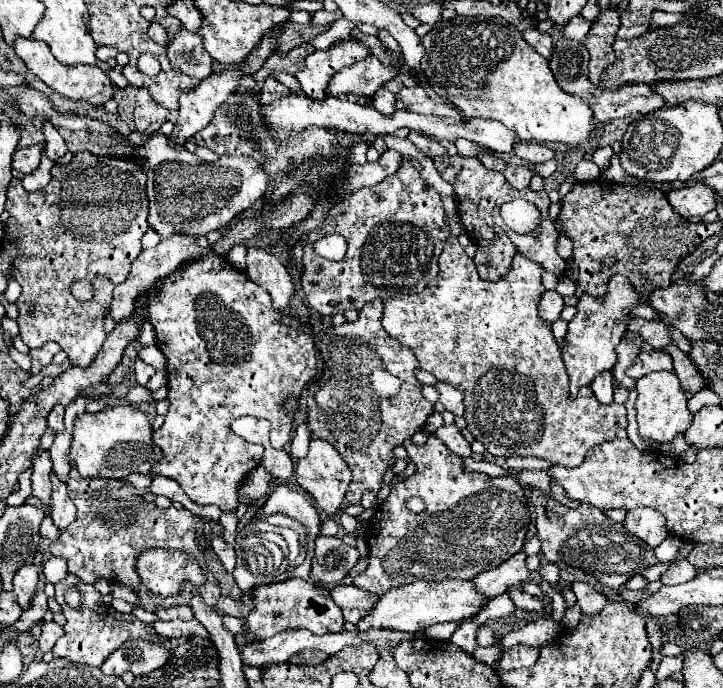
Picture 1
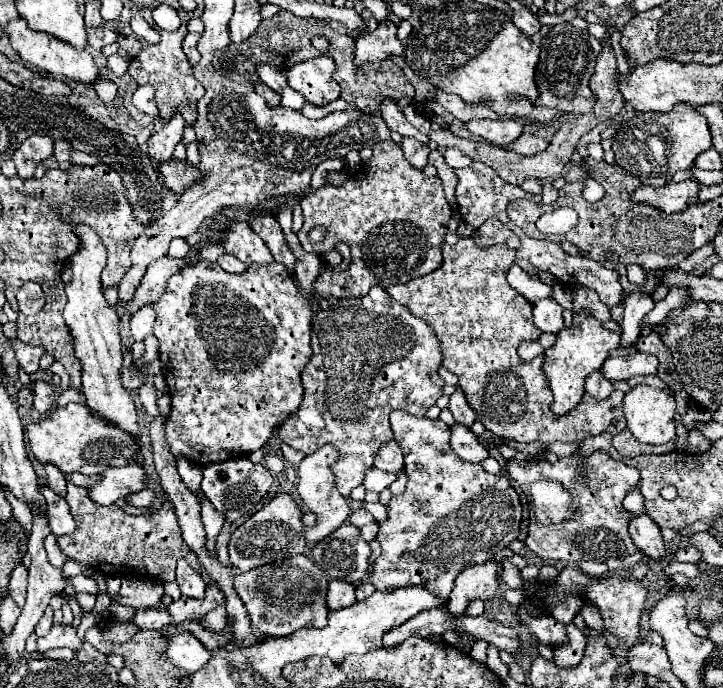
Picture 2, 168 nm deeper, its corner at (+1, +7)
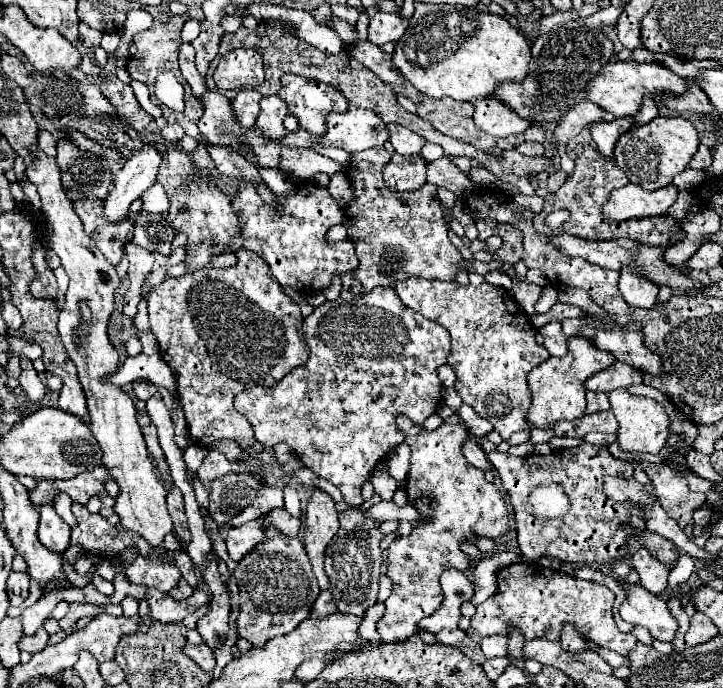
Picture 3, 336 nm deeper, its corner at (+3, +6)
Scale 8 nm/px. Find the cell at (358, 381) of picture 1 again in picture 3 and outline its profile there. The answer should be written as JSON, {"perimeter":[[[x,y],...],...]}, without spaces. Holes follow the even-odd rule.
{"perimeter":[[[392,287],[372,289],[350,301],[326,301],[304,319],[302,333],[310,347],[308,361],[272,387],[252,387],[238,393],[234,397],[234,409],[252,423],[258,443],[266,447],[286,443],[308,469],[334,483],[348,505],[358,507],[364,501],[360,493],[362,483],[404,441],[396,417],[406,415],[422,425],[442,403],[438,367],[446,363],[450,337],[442,325],[406,307]]]}

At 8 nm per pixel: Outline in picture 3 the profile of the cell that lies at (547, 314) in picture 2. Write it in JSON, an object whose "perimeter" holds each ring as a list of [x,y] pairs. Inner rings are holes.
{"perimeter":[[[548,323],[544,329],[540,329],[544,337],[544,347],[552,357],[564,357],[568,353],[568,337],[562,331],[560,323]]]}

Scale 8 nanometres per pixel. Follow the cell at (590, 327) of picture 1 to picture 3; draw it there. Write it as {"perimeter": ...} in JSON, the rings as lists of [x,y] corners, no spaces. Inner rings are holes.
{"perimeter":[[[568,339],[568,355],[566,357],[550,357],[542,365],[530,371],[528,375],[528,387],[532,391],[532,405],[528,409],[526,421],[532,429],[550,429],[558,421],[574,421],[584,415],[584,387],[582,383],[592,377],[598,371],[608,369],[614,363],[614,357],[610,353],[602,353],[600,349],[594,349],[594,345],[588,345],[590,341],[584,339]]]}

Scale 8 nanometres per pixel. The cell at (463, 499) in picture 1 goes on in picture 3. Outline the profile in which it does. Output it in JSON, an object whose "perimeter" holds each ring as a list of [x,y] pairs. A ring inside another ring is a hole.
{"perimeter":[[[398,417],[398,427],[406,433],[406,443],[412,447],[410,471],[406,477],[408,503],[414,505],[420,511],[420,517],[428,519],[428,523],[412,529],[410,537],[396,539],[388,549],[388,575],[396,587],[384,603],[386,613],[382,619],[386,619],[388,625],[402,625],[402,629],[408,629],[410,633],[410,629],[416,629],[420,619],[434,613],[442,603],[442,593],[440,593],[442,589],[438,585],[438,577],[442,575],[442,569],[468,571],[472,567],[472,559],[460,551],[460,543],[464,543],[468,535],[482,535],[488,539],[496,539],[504,535],[508,531],[508,509],[498,487],[494,483],[488,483],[484,479],[484,473],[480,469],[474,469],[464,459],[462,445],[468,439],[468,431],[462,423],[456,425],[442,423],[434,431],[424,431],[420,425],[414,425],[408,417]]]}

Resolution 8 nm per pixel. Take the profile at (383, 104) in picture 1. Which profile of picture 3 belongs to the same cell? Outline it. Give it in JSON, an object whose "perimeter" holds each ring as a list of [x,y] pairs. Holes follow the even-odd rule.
{"perimeter":[[[388,125],[390,131],[390,143],[394,147],[396,153],[400,155],[420,155],[422,145],[426,143],[424,137],[420,137],[418,133],[404,129],[400,125]]]}

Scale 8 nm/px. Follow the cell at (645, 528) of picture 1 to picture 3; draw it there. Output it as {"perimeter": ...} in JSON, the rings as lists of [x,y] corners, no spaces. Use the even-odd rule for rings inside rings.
{"perimeter":[[[638,549],[632,555],[632,565],[640,575],[640,585],[654,595],[662,595],[670,569],[666,569],[666,565],[662,565],[660,561],[654,561],[654,557],[646,553],[646,549]]]}

